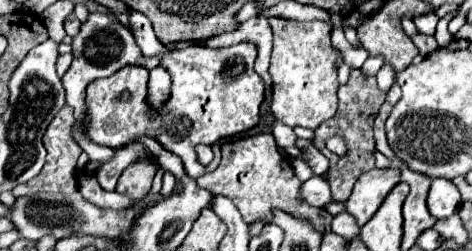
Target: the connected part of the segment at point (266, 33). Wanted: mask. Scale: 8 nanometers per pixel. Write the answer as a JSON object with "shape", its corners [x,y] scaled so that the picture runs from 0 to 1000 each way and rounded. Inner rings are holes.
{"shape":[[[547,64],[536,80],[511,88],[511,104],[494,127],[477,127],[464,143],[443,151],[434,175],[443,191],[472,191],[472,183],[494,183],[506,167],[532,167],[544,183],[544,295],[557,311],[561,327],[561,406],[566,406],[566,454],[553,470],[553,486],[544,494],[544,510],[561,518],[574,510],[583,486],[583,454],[574,446],[574,303],[570,295],[572,231],[578,183],[578,131],[561,64]]]}

